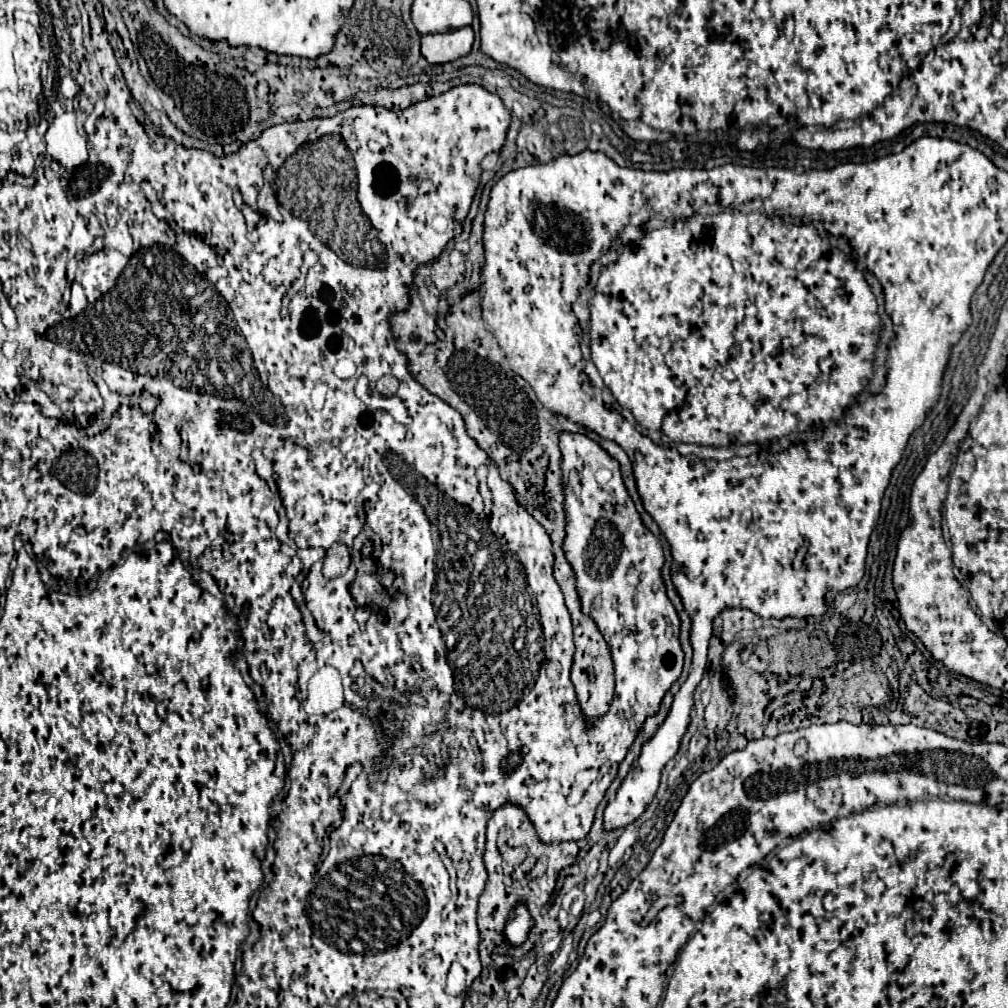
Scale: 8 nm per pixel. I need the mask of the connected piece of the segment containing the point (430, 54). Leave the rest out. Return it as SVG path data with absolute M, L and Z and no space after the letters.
M461 28L445 34L427 34L421 36L421 54L429 64L447 64L455 62L471 52L473 30Z

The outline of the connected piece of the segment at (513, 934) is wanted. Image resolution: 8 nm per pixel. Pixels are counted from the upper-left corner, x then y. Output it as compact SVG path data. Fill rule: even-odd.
M527 908L517 910L517 914L511 918L511 922L507 924L507 930L505 930L509 942L513 942L513 944L521 944L521 942L527 940L527 932L531 930L533 922L531 922L531 920L525 920L525 918L529 918Z

